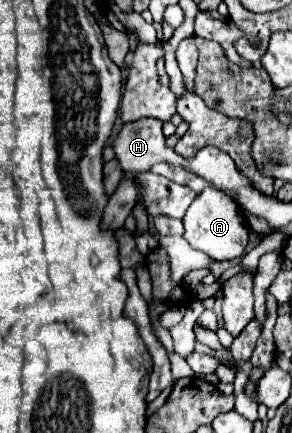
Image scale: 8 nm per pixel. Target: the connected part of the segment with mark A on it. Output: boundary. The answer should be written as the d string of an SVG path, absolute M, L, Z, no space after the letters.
M207 188L205 192L201 192L197 196L197 200L187 208L185 216L183 216L183 226L185 226L185 240L195 248L205 252L209 258L221 262L221 260L235 260L241 258L241 254L247 248L249 242L249 222L245 218L245 214L241 212L241 208L237 204L233 204L231 198L227 198L227 194L215 190L215 188Z

